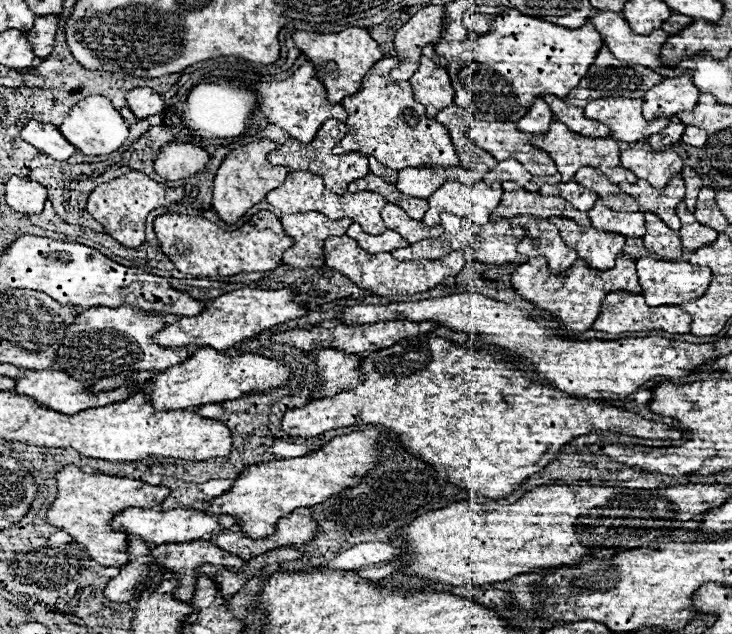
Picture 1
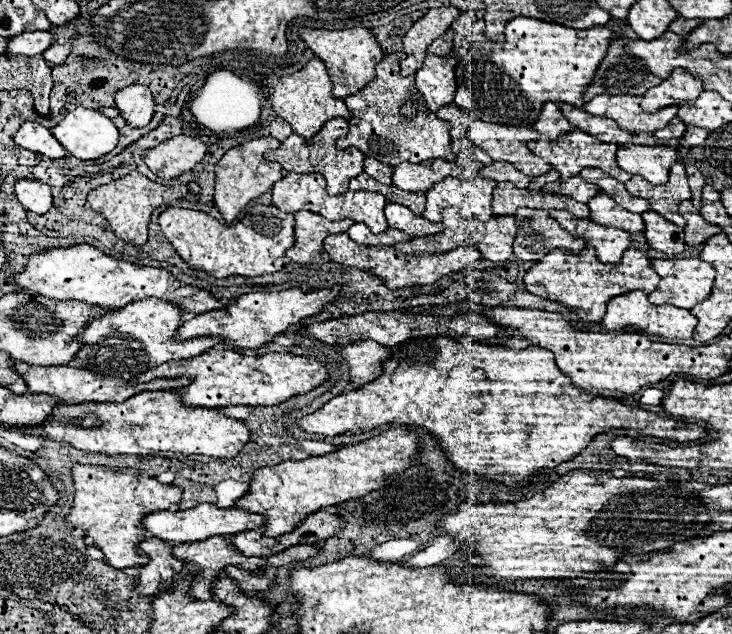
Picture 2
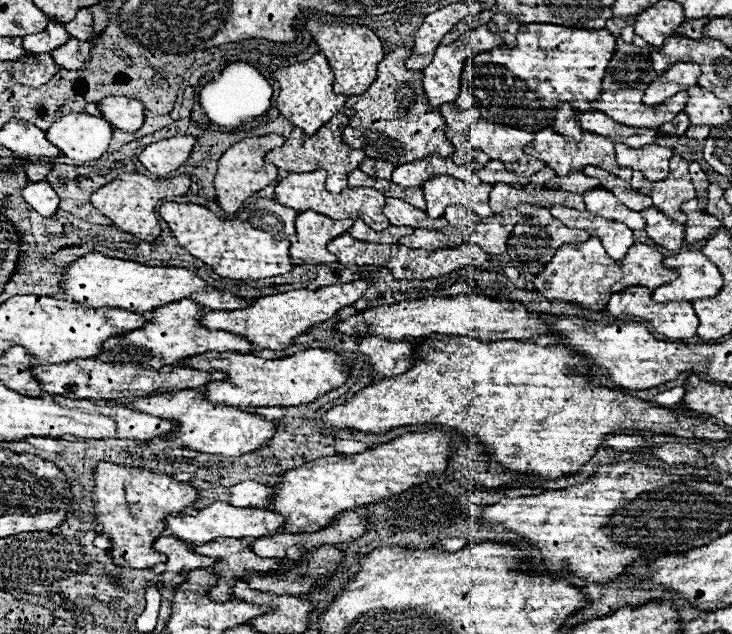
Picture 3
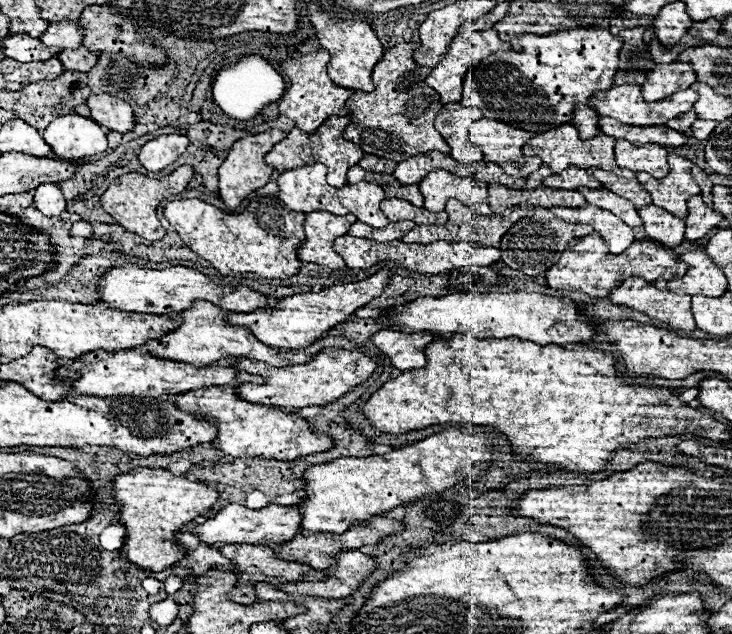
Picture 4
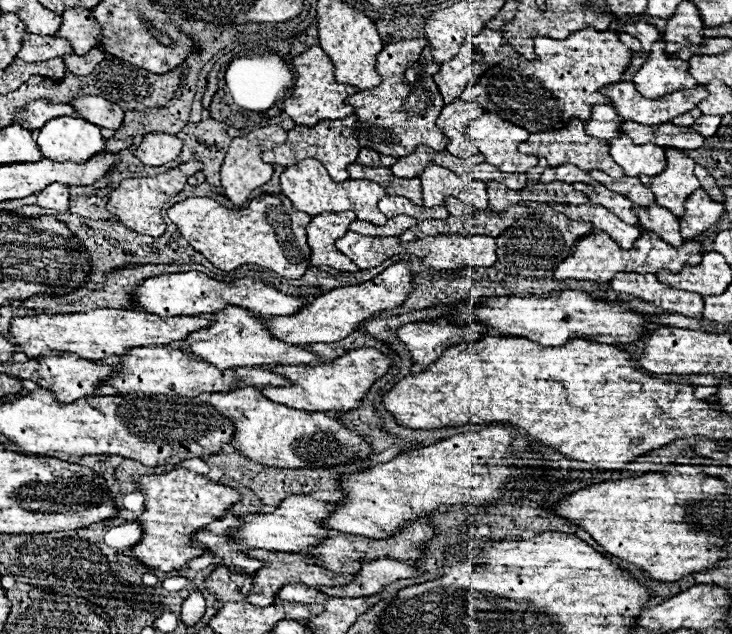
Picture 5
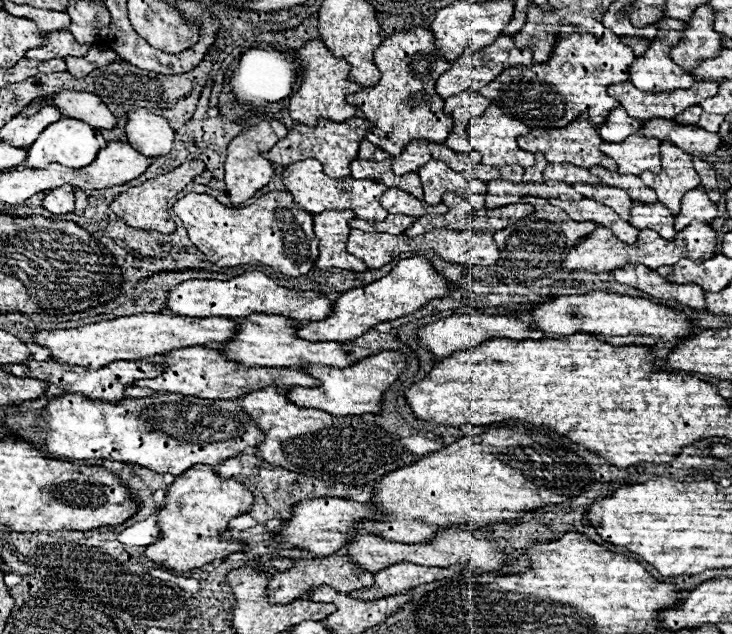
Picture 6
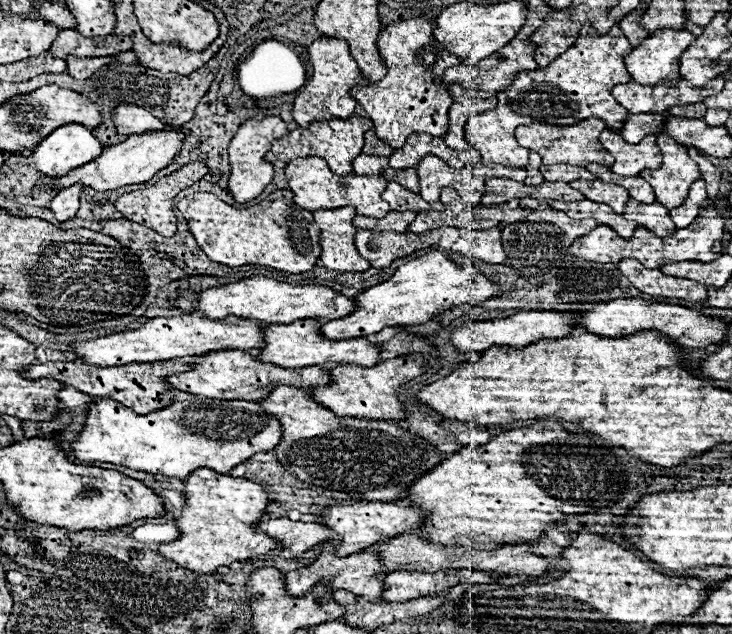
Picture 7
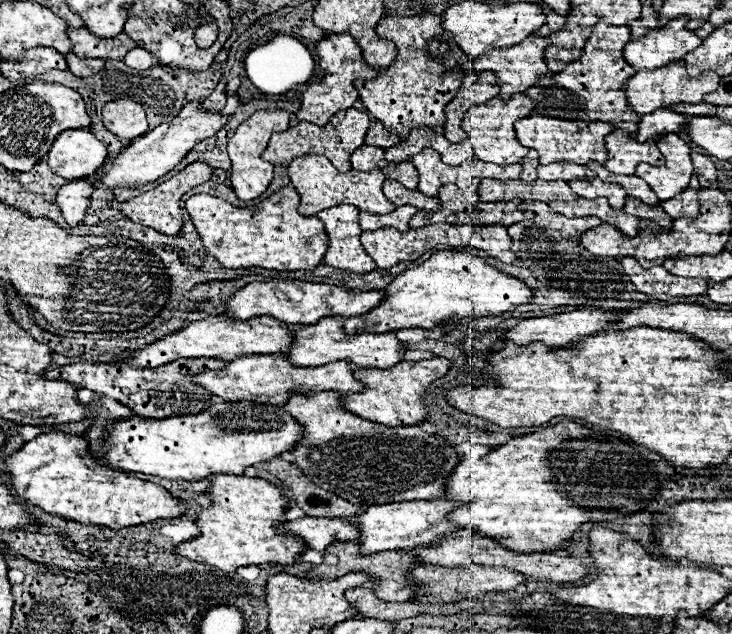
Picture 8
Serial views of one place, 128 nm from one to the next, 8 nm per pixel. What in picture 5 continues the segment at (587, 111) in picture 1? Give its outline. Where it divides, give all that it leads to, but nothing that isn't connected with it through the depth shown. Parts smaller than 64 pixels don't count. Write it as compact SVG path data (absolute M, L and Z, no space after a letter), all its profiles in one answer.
M616 82L616 84L604 86L602 94L610 98L610 106L616 108L616 114L622 116L624 120L638 122L638 124L644 124L644 126L660 126L660 124L696 108L696 104L708 96L708 90L704 86L696 86L696 88L672 92L672 96L662 96L662 98L656 98L656 100L648 100L648 98L640 96L640 92L636 92L632 82Z

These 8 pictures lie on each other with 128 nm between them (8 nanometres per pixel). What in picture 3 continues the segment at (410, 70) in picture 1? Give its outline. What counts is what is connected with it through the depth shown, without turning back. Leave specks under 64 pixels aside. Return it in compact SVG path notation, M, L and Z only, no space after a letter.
M456 2L456 4L448 4L432 14L428 14L414 36L414 48L412 48L412 56L406 58L406 68L414 70L414 72L424 70L426 64L430 64L434 50L438 48L442 36L446 32L450 32L466 16L476 16L480 12L482 12L482 8L478 4Z

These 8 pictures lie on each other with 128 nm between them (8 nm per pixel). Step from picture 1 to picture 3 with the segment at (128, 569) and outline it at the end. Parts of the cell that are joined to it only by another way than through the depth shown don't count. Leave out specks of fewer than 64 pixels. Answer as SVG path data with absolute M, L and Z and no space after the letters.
M160 536L154 542L152 548L156 552L168 556L168 560L164 562L166 570L162 572L162 586L176 586L176 584L180 584L184 580L184 576L190 570L214 566L214 562L208 556L194 554L188 544L184 544L182 540L178 540L174 536Z

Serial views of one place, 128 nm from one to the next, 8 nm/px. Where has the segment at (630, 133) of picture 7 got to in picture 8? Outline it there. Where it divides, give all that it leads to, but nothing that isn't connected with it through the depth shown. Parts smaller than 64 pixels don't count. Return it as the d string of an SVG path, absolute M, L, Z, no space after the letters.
M658 108L656 112L640 118L636 140L646 142L650 138L658 138L658 136L664 136L670 132L678 134L678 132L682 132L684 124L686 124L686 118L682 114L676 114L668 108Z

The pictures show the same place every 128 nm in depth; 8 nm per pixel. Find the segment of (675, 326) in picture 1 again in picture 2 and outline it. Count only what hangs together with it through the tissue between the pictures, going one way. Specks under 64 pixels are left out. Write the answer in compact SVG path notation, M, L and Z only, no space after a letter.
M626 292L626 294L614 296L608 302L608 310L606 310L606 316L602 320L602 326L610 332L618 330L618 328L632 326L644 334L656 334L656 336L666 336L666 338L692 338L696 324L698 324L698 320L696 320L696 316L690 314L690 310L678 308L672 304L654 306L648 302L648 296L644 292Z

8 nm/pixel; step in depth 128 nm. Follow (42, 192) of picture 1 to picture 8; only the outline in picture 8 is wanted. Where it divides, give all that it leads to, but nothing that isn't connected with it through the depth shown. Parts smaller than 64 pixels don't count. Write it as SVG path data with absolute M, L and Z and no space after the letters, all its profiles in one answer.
M86 180L68 182L68 184L64 184L58 190L56 204L58 204L64 220L70 226L82 224L84 214L86 214L86 208L90 206L90 194L92 194L92 190L94 190L92 184L86 182Z

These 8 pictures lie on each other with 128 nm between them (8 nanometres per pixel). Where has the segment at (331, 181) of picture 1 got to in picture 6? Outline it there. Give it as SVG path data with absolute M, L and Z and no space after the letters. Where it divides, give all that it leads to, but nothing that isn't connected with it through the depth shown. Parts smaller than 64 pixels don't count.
M348 118L346 122L330 122L330 120L318 120L318 124L314 128L304 126L304 124L294 124L294 128L288 132L288 136L284 140L280 140L270 152L264 152L262 156L274 164L282 164L282 166L290 166L298 160L306 160L306 158L316 158L322 162L324 172L330 178L342 178L342 176L350 176L350 162L356 160L358 156L358 146L364 140L366 132L370 128L368 120L362 118Z

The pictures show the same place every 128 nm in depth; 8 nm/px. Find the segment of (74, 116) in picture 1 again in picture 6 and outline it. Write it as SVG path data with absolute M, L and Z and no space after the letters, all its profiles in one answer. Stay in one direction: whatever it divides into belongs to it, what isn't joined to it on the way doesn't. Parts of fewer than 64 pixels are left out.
M60 118L58 122L52 122L48 128L44 128L38 140L30 146L28 160L18 168L46 168L52 162L58 162L68 168L84 168L96 158L98 150L100 150L100 144L90 124L74 118Z

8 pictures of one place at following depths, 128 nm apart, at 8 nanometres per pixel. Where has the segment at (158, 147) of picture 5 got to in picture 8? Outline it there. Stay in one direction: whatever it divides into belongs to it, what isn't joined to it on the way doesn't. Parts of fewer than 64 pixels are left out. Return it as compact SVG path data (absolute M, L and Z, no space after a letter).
M128 99L104 104L102 122L112 134L128 140L134 140L148 130L148 120L143 106Z

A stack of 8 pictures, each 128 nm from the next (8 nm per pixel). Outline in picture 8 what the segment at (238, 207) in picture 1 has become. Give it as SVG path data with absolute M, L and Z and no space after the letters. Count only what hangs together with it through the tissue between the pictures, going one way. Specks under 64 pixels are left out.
M258 110L246 122L242 122L234 136L228 142L228 154L232 158L232 188L240 200L254 200L258 198L270 184L274 164L262 160L262 152L268 146L268 140L274 132L288 130L288 112L284 110Z

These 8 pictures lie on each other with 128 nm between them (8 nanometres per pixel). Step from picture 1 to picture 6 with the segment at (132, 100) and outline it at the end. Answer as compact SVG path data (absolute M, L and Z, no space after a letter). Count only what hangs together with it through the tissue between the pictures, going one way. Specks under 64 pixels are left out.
M62 90L46 100L50 104L54 104L62 112L62 116L84 120L92 128L112 130L116 126L116 116L110 112L110 108L98 96L94 96L90 92Z

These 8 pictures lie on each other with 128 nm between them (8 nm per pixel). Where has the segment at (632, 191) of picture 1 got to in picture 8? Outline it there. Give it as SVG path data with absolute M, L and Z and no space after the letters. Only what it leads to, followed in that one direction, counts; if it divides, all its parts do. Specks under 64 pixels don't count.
M666 134L658 140L658 148L664 154L664 166L646 166L638 168L636 176L646 180L656 196L664 202L688 188L688 182L694 174L690 160L690 146L676 134Z

